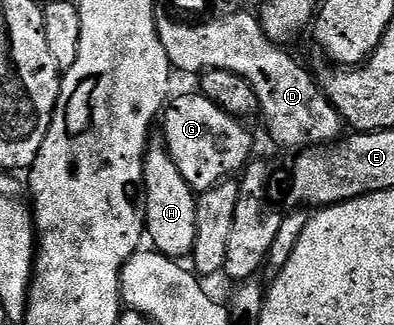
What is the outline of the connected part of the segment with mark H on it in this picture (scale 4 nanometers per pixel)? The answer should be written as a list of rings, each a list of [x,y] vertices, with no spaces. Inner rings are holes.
[[[164,147],[150,148],[145,155],[145,228],[147,230],[148,240],[153,240],[152,248],[159,253],[166,253],[167,256],[174,259],[185,259],[192,254],[193,248],[195,247],[195,223],[197,222],[197,197],[194,194],[192,187],[187,183],[187,179],[183,179],[183,175],[179,175],[179,167],[175,167],[175,163],[169,150]]]

